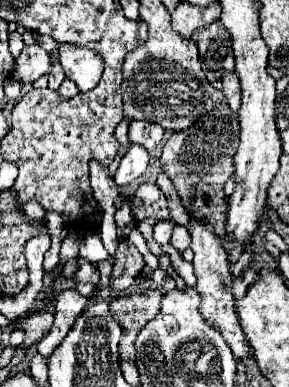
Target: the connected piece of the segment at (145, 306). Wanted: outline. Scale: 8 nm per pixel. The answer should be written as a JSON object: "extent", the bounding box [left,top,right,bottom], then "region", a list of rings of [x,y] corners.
{"extent":[111,289,163,359],"region":[[[147,289],[147,291],[127,295],[127,297],[117,297],[111,301],[111,313],[123,329],[123,335],[119,341],[121,359],[133,359],[135,357],[133,341],[139,335],[141,327],[157,315],[161,297],[163,297],[161,291]]]}

